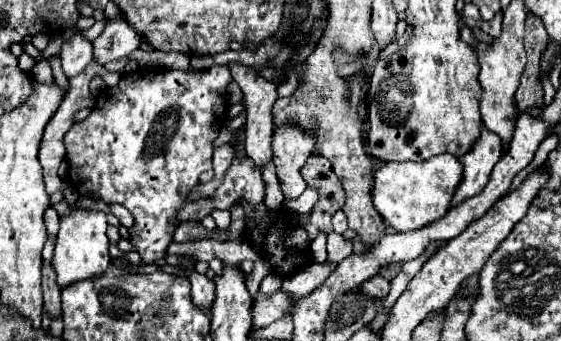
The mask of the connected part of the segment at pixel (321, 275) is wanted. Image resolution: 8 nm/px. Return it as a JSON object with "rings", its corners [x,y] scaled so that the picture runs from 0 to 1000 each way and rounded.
{"rings":[[[572,771],[547,777],[547,783],[533,789],[533,801],[519,806],[519,812],[508,812],[501,848],[519,859],[522,871],[544,871],[565,836],[572,836],[594,789],[597,789],[597,777],[583,777],[583,771],[579,777],[572,777]]]}

